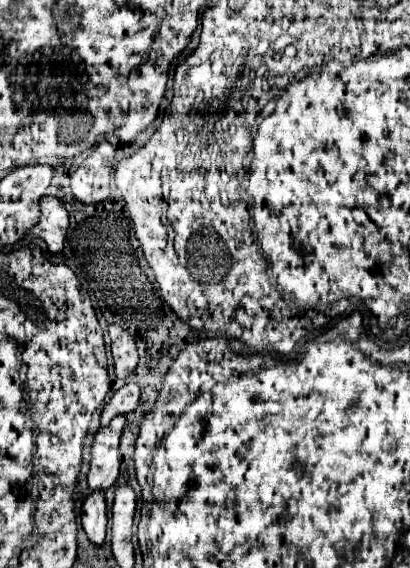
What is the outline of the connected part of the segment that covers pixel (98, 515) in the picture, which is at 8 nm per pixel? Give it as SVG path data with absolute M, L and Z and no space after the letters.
M93 492L85 498L83 502L83 516L81 516L83 530L87 538L95 544L101 546L105 542L105 532L107 532L107 506L103 492Z

